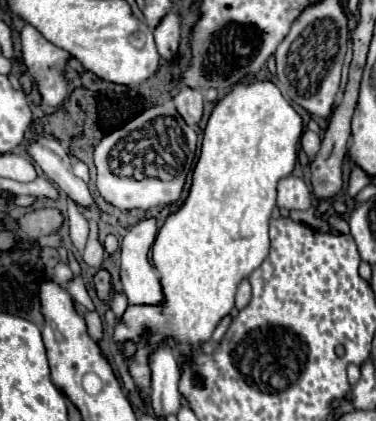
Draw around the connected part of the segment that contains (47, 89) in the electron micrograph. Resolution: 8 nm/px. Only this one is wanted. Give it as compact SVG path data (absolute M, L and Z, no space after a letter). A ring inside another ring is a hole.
M25 25L21 31L21 49L23 49L23 61L39 85L43 103L59 105L67 93L63 71L71 55L49 43L31 25Z

